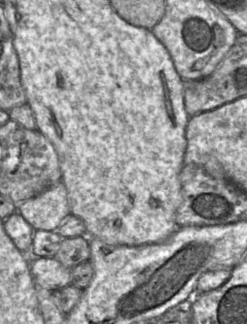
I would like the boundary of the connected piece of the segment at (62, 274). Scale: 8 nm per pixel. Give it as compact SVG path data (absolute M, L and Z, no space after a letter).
M30 257L30 271L36 285L50 291L71 284L71 268L64 266L55 257Z

